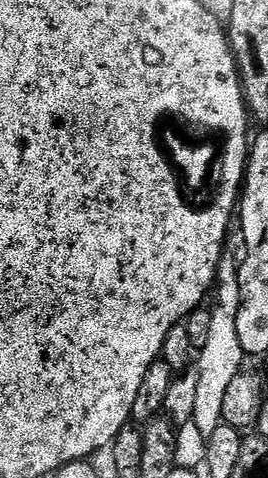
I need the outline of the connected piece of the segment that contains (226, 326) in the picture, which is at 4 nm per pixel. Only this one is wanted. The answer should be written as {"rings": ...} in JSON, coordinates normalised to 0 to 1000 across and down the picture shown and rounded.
{"rings":[[[836,533],[825,540],[806,588],[810,600],[799,609],[806,630],[784,646],[791,659],[776,701],[761,726],[731,743],[739,803],[713,877],[765,918],[832,887],[825,864],[836,820],[869,789],[907,774],[903,755],[918,751],[918,741],[896,726],[892,701],[881,699],[881,659],[892,655],[896,634],[888,554],[858,540],[858,533]]]}

